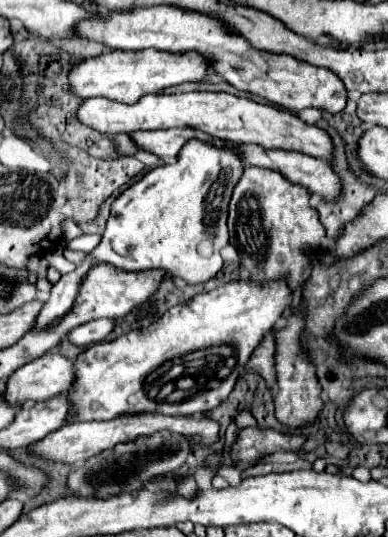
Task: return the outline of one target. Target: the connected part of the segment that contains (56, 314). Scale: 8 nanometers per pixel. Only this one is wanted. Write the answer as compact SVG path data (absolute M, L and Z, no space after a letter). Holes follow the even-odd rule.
M191 140L181 148L175 164L163 164L149 170L139 182L127 188L111 206L111 216L103 232L101 244L87 254L81 266L61 276L35 320L33 332L43 332L65 316L77 298L81 280L93 264L113 264L119 270L163 268L183 278L187 284L203 284L211 280L223 266L219 250L227 244L227 204L235 182L241 178L245 164L231 148L213 148ZM109 240L109 244L107 244Z

